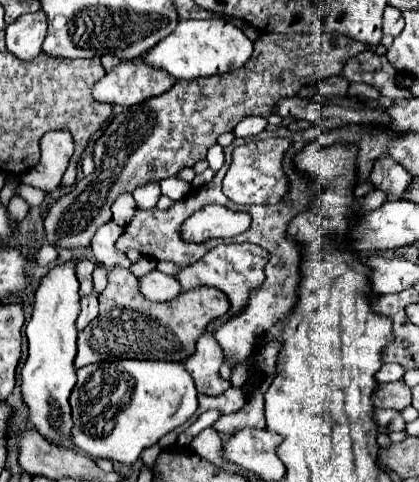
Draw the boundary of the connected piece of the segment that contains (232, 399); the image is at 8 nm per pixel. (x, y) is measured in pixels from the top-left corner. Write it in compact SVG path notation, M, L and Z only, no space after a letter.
M231 386L224 394L220 394L220 396L204 396L204 394L200 394L198 402L200 404L198 404L198 410L194 412L194 420L200 414L208 412L208 410L218 410L222 414L238 411L238 408L244 406L246 400L242 389Z

